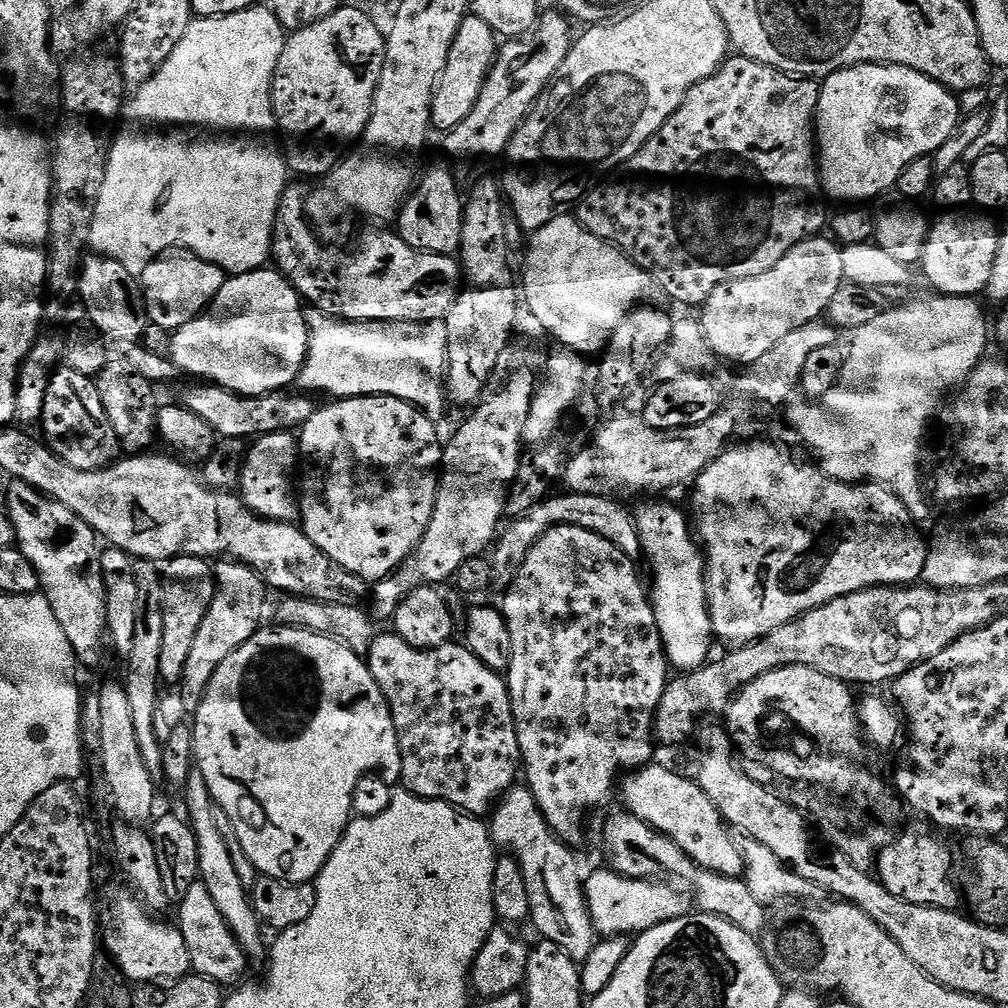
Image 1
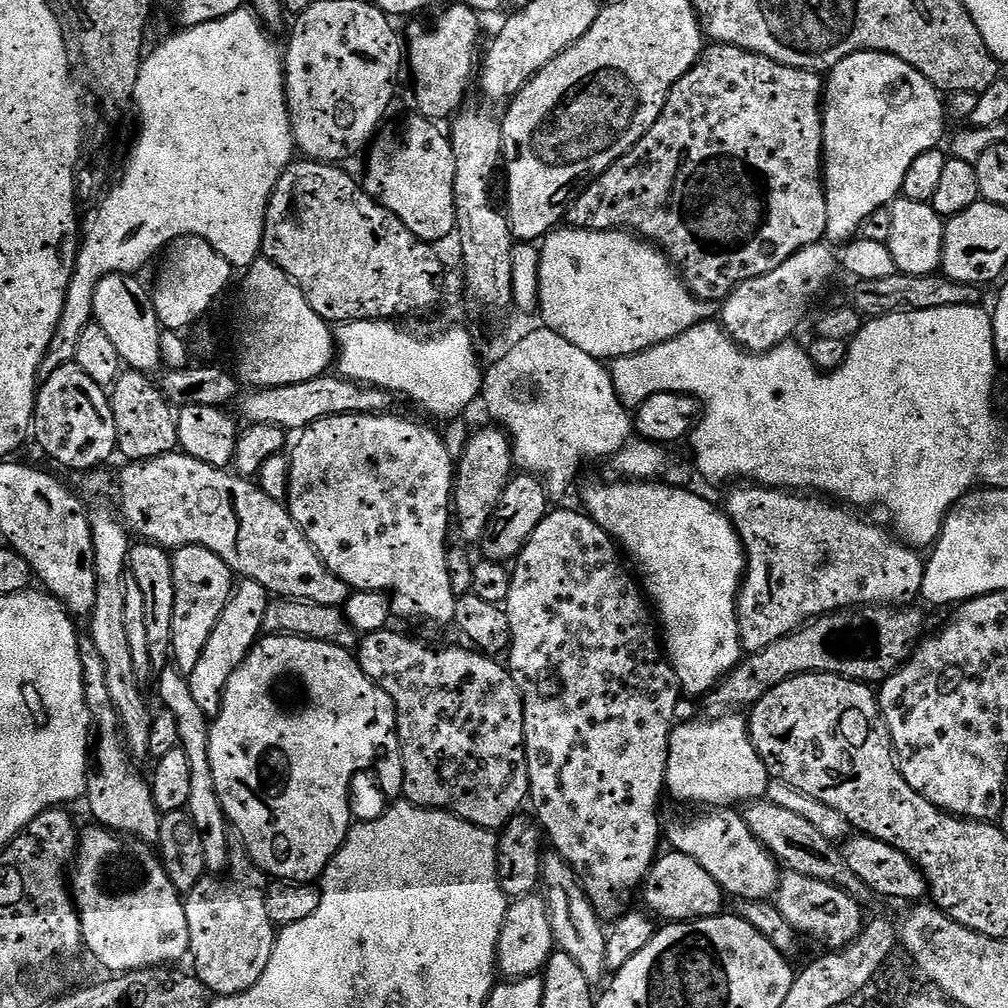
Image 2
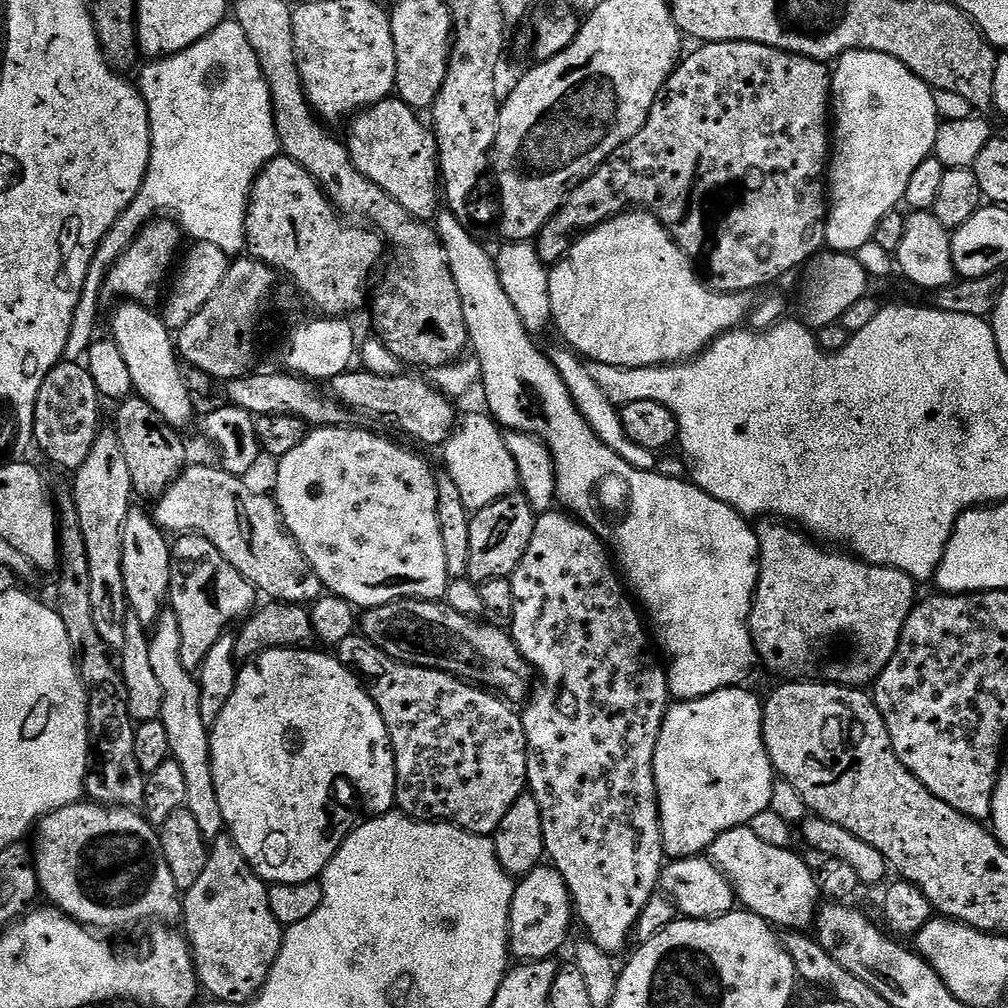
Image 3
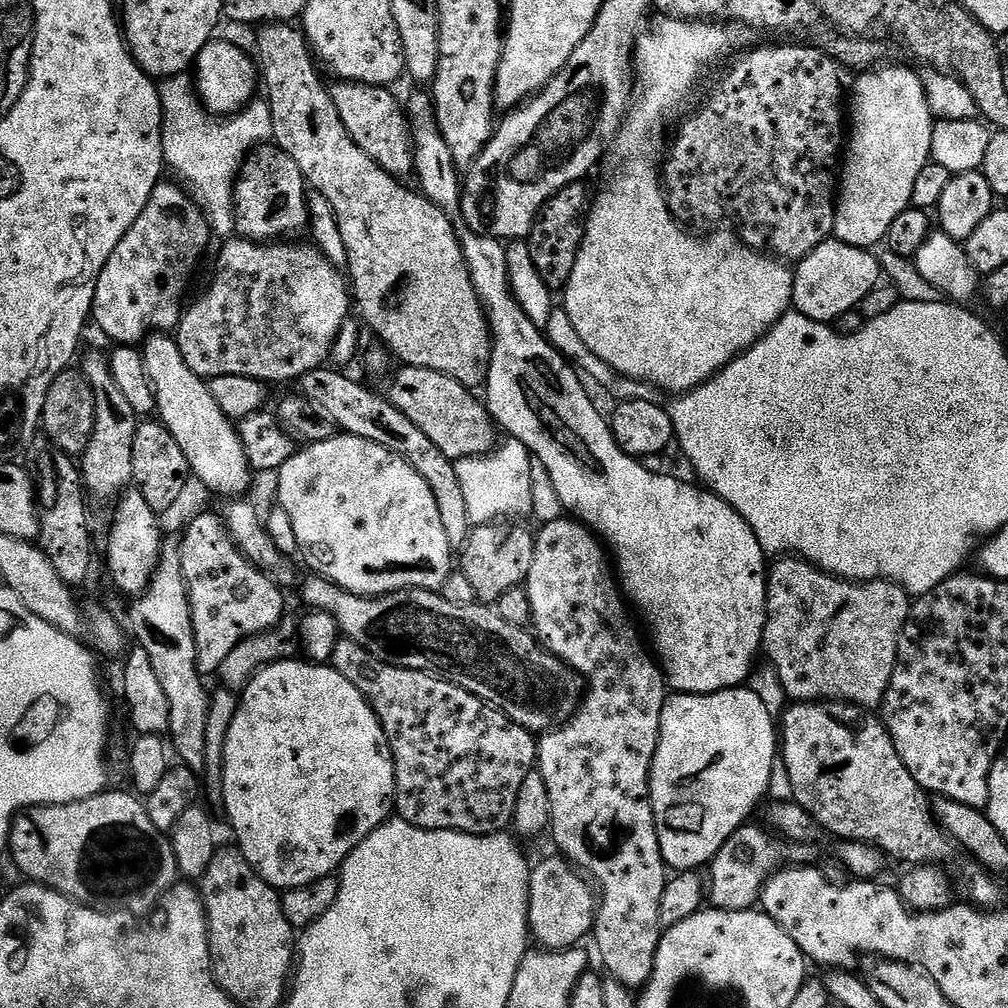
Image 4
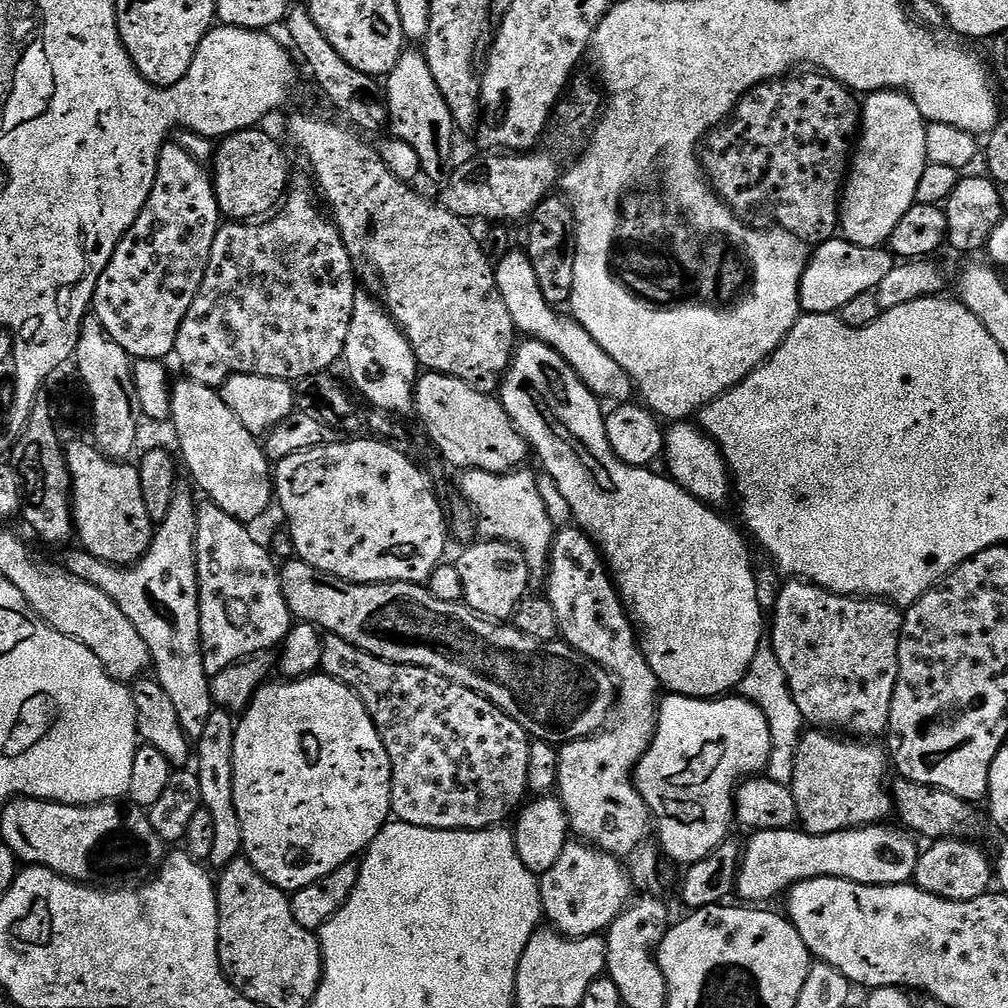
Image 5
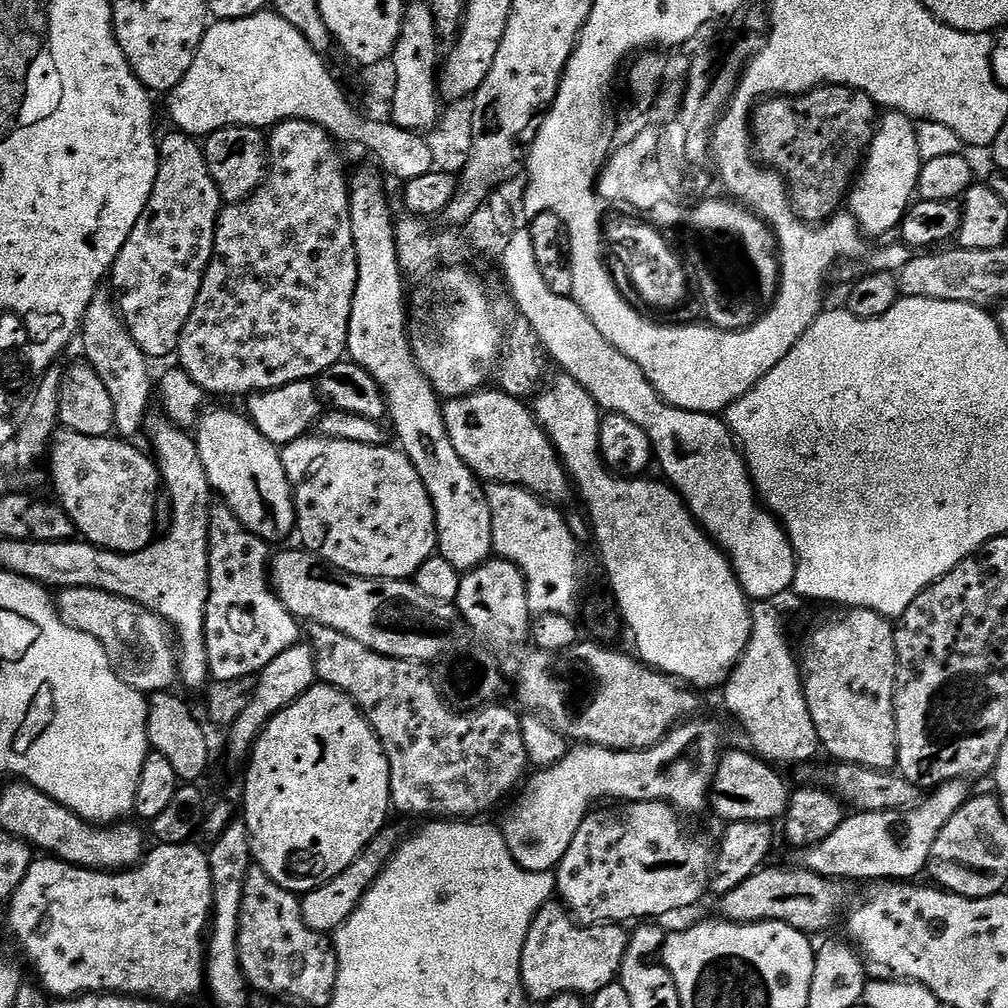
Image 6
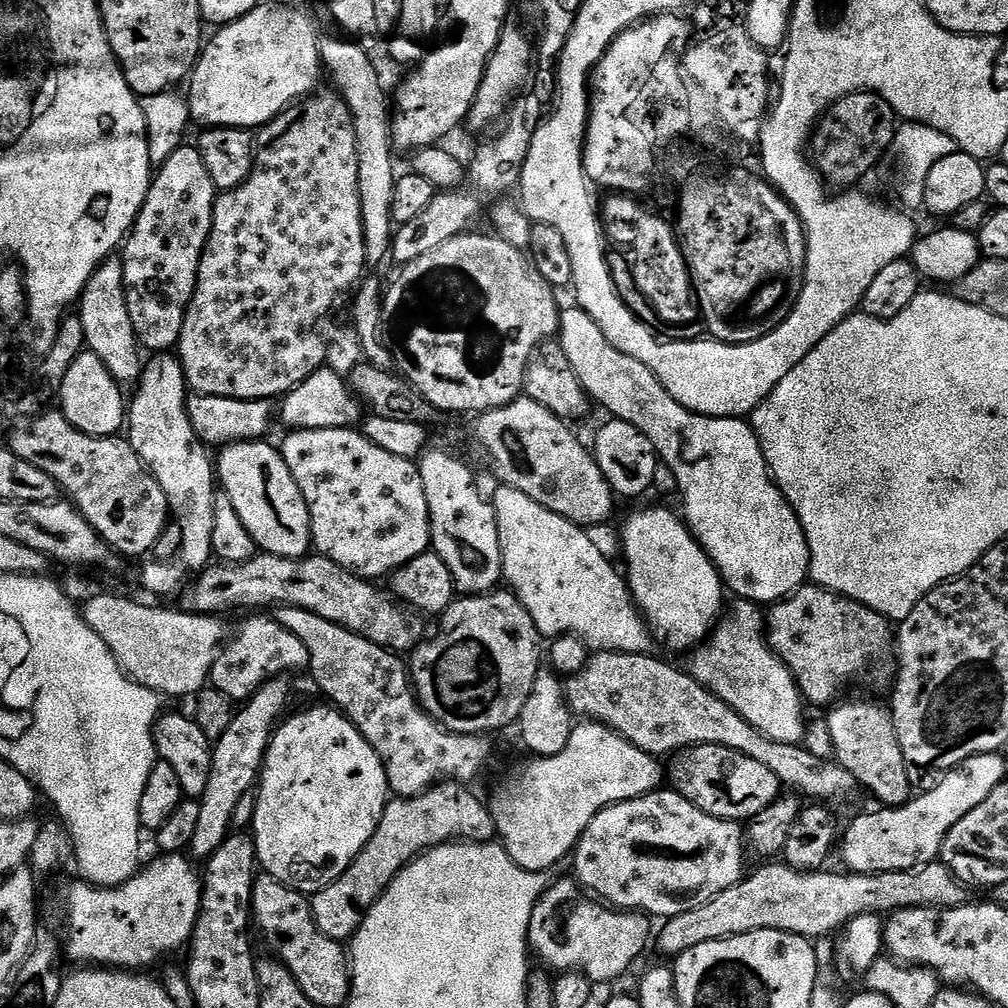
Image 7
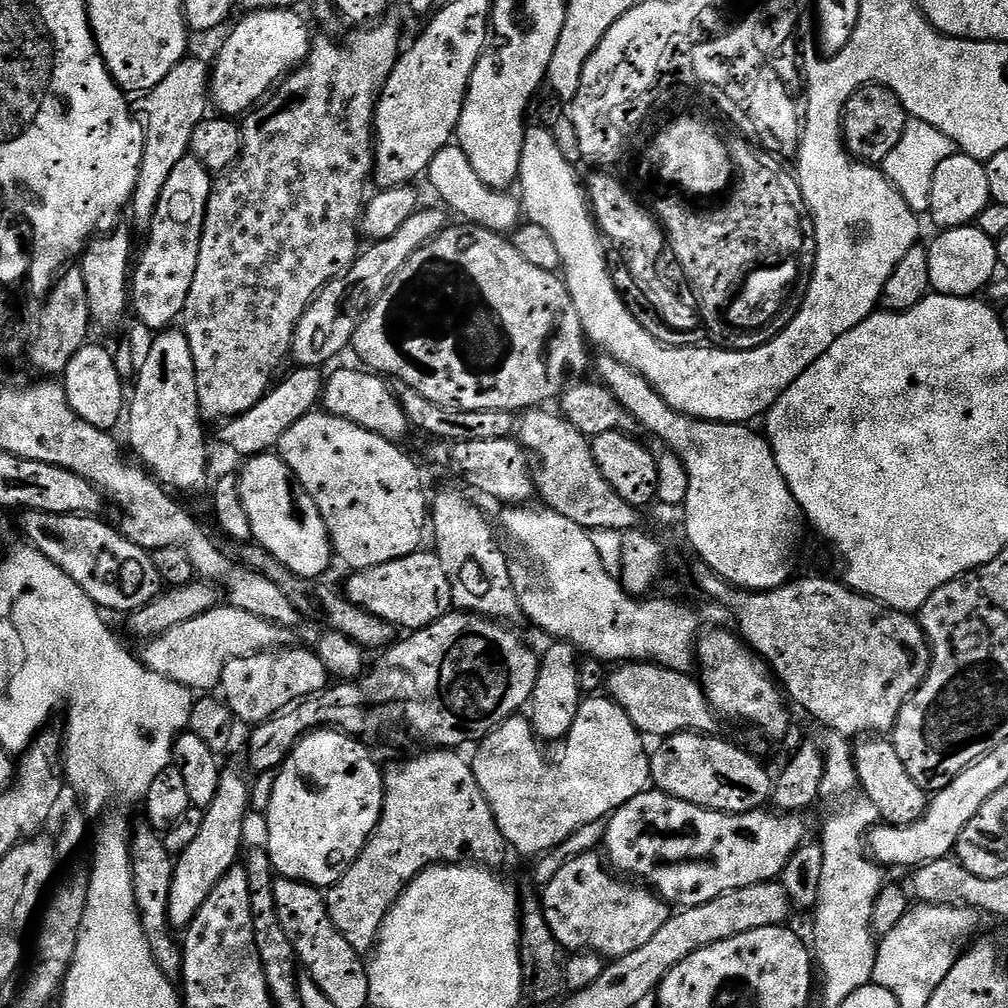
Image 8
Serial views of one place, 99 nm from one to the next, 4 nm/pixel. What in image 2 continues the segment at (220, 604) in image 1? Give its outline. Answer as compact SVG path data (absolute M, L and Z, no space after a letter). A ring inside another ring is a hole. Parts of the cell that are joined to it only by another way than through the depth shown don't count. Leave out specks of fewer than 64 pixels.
M241 579L235 585L226 610L222 610L222 618L218 618L218 626L214 626L214 634L210 634L210 642L206 642L206 650L202 650L202 658L198 658L198 666L187 673L190 694L194 694L198 710L206 714L219 712L226 682L230 682L230 674L234 674L234 670L242 666L248 651L261 639L269 599L269 592L258 582Z

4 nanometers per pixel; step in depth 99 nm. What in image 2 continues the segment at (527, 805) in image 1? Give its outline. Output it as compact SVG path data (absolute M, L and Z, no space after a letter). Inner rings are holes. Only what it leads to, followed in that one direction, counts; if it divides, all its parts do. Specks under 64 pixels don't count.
M545 855L542 865L542 895L548 906L548 917L552 923L552 933L556 948L570 954L578 962L582 974L593 982L603 981L606 976L606 928L588 896L580 887L574 870L562 857Z

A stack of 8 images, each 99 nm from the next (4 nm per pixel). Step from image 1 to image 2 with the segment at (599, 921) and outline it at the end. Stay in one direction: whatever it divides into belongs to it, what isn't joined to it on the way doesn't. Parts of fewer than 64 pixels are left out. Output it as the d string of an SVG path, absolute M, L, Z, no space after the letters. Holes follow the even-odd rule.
M668 850L657 859L642 885L643 892L643 907L653 917L661 921L664 919L664 922L704 920L707 916L719 916L725 911L726 894L718 882L714 882L714 878L710 878L710 874L706 874L706 870L702 870L694 858L686 858L686 854L681 852Z

